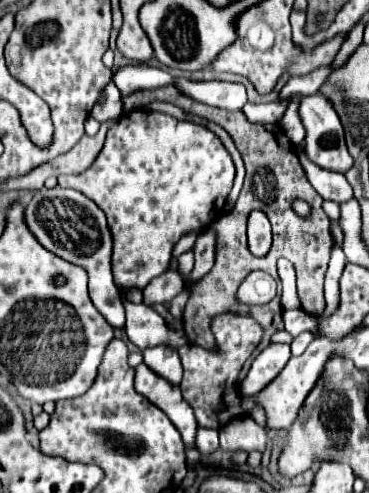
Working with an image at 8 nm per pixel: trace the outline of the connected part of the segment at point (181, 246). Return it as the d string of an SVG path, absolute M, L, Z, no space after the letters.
M184 234L182 238L180 238L180 242L176 244L176 248L174 248L174 256L178 258L180 254L184 254L184 252L188 252L188 250L192 250L192 246L194 246L194 242L196 242L196 238L198 238L198 234Z

